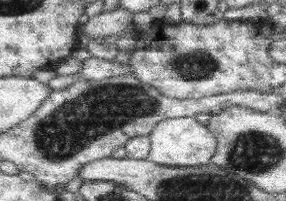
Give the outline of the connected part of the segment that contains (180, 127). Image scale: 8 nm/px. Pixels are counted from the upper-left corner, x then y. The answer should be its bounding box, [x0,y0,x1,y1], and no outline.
[149,118,219,166]

